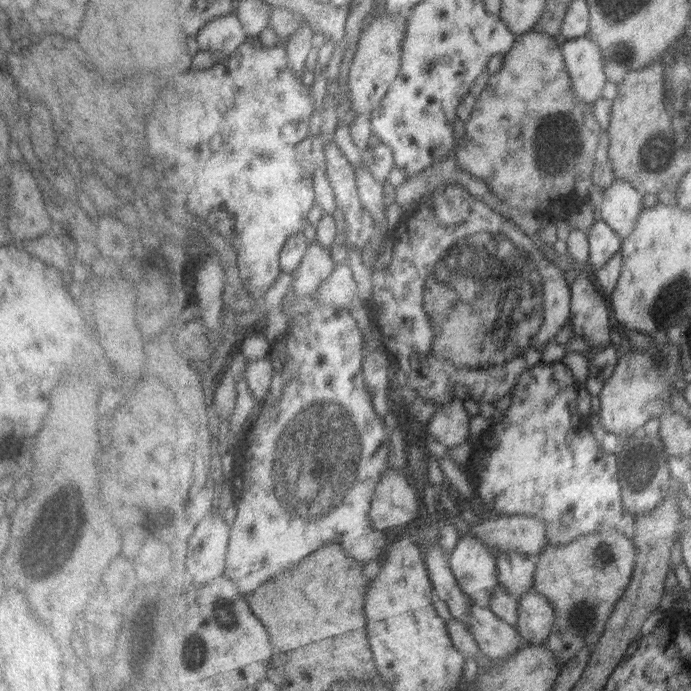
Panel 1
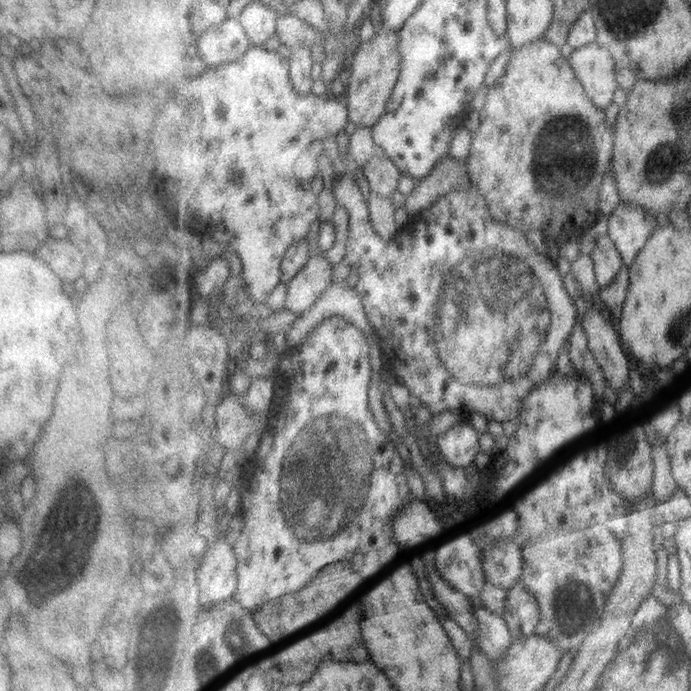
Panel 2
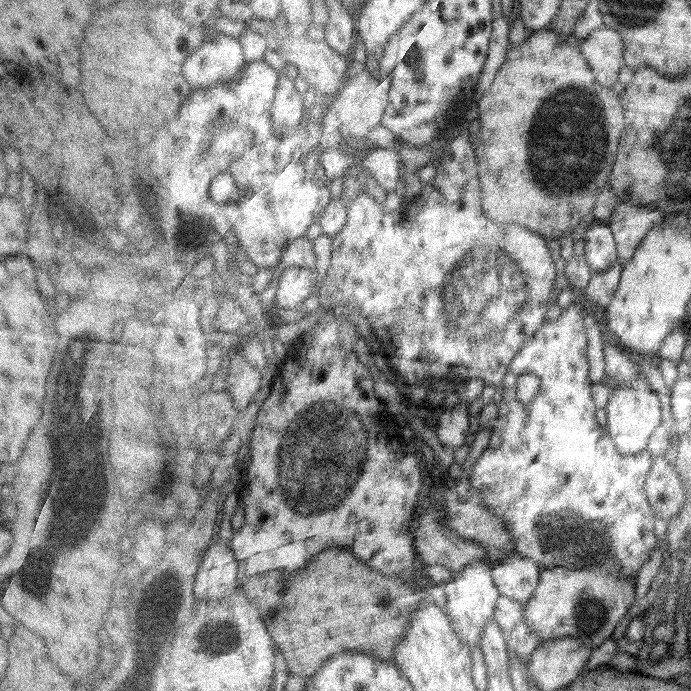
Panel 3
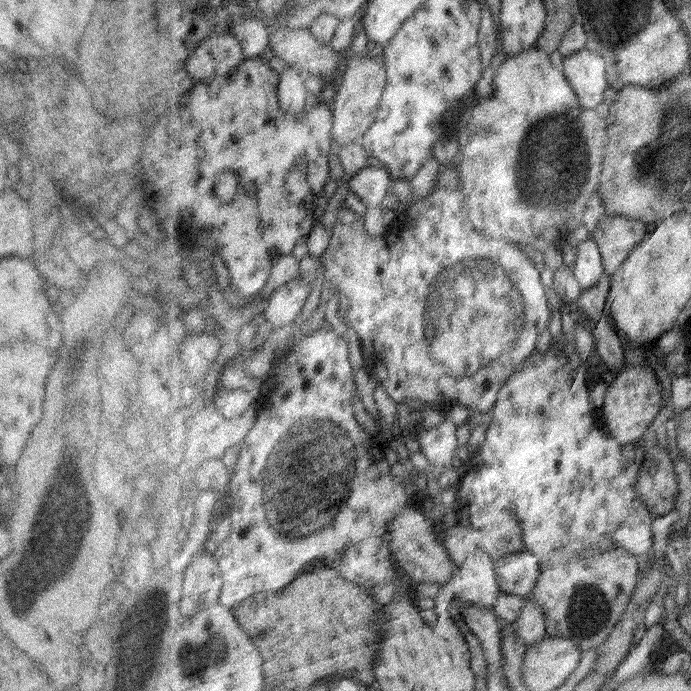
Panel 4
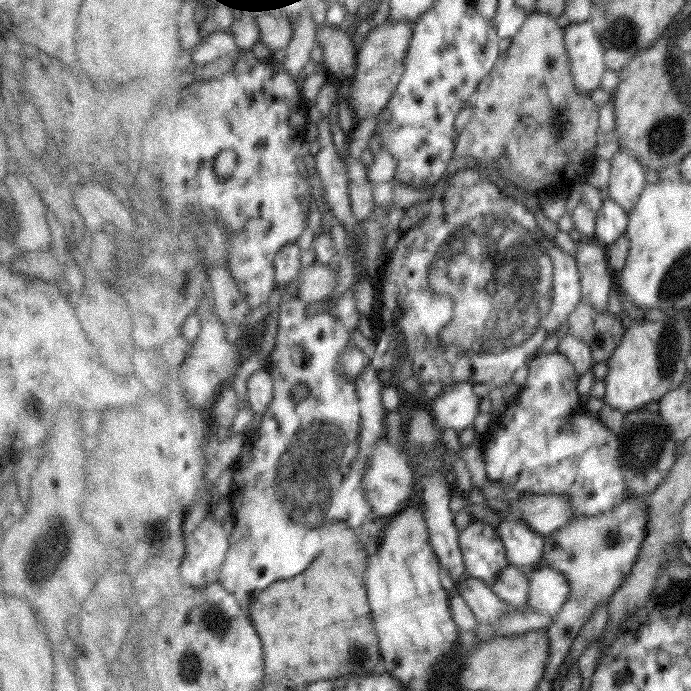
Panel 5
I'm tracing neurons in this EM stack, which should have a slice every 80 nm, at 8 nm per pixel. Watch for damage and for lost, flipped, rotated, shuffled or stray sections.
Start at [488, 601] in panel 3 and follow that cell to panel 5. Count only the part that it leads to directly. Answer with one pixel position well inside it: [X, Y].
[485, 555]

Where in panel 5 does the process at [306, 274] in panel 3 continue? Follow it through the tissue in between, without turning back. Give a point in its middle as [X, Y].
[319, 282]

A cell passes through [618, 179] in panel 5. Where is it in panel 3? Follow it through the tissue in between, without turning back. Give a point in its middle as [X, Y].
[631, 223]

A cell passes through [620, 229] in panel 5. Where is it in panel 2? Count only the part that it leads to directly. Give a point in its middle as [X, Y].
[608, 260]

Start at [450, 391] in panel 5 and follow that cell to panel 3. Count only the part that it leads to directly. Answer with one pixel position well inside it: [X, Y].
[454, 427]

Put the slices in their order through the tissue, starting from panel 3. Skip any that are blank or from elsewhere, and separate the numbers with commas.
3, 4, 2, 1, 5

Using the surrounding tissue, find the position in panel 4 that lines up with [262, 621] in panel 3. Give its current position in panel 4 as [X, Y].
[248, 644]

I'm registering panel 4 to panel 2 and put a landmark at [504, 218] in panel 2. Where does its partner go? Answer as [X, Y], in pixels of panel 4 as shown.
[491, 220]

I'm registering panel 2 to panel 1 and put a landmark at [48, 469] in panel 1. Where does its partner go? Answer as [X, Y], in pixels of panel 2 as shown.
[54, 477]

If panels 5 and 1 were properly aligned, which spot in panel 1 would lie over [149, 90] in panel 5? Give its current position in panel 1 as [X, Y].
[153, 74]

